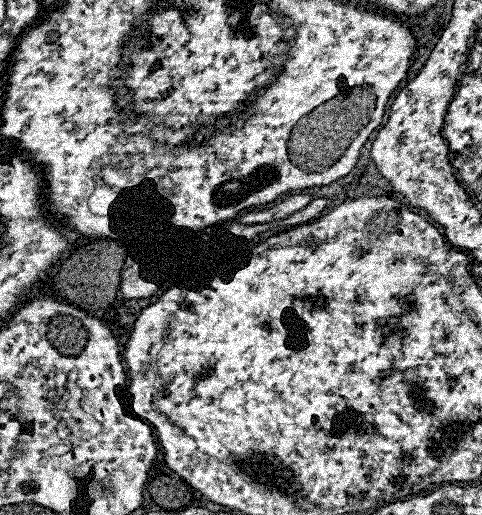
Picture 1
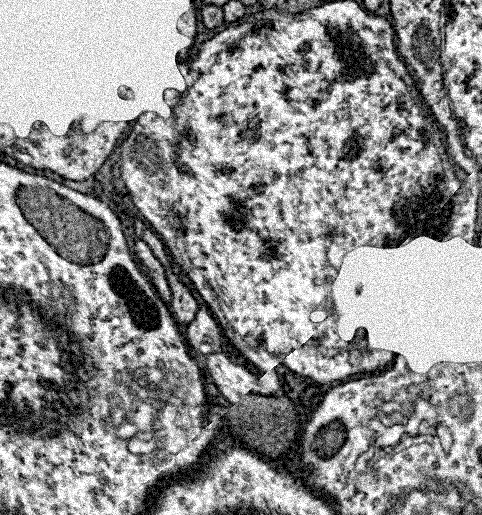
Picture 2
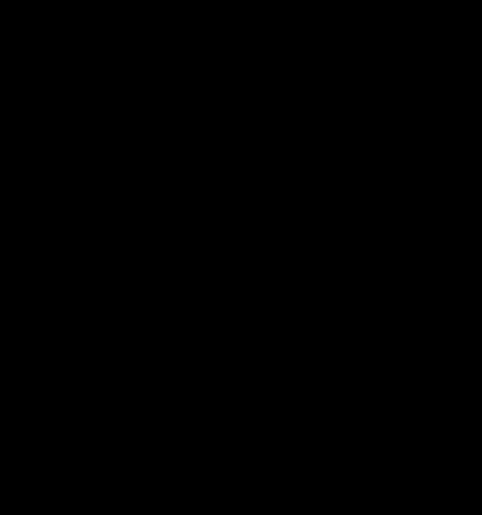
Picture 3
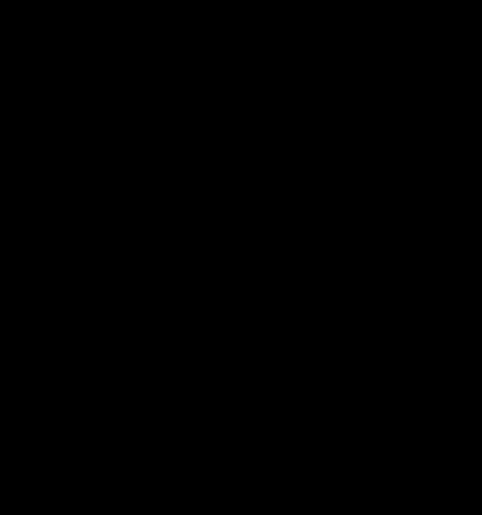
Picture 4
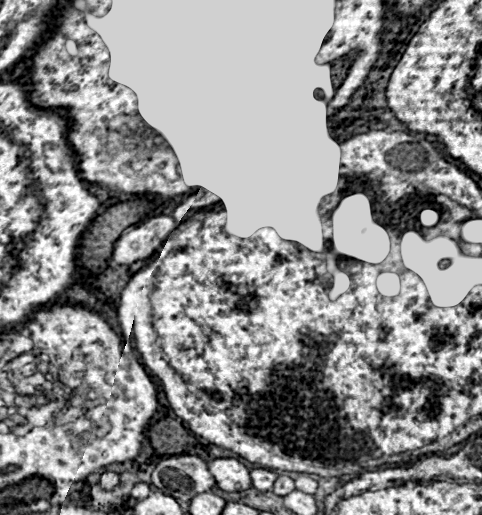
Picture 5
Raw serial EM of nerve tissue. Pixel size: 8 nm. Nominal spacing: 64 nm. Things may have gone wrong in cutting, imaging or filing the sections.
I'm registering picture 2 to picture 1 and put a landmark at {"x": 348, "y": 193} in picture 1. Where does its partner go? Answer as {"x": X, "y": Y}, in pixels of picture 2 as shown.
{"x": 126, "y": 196}

